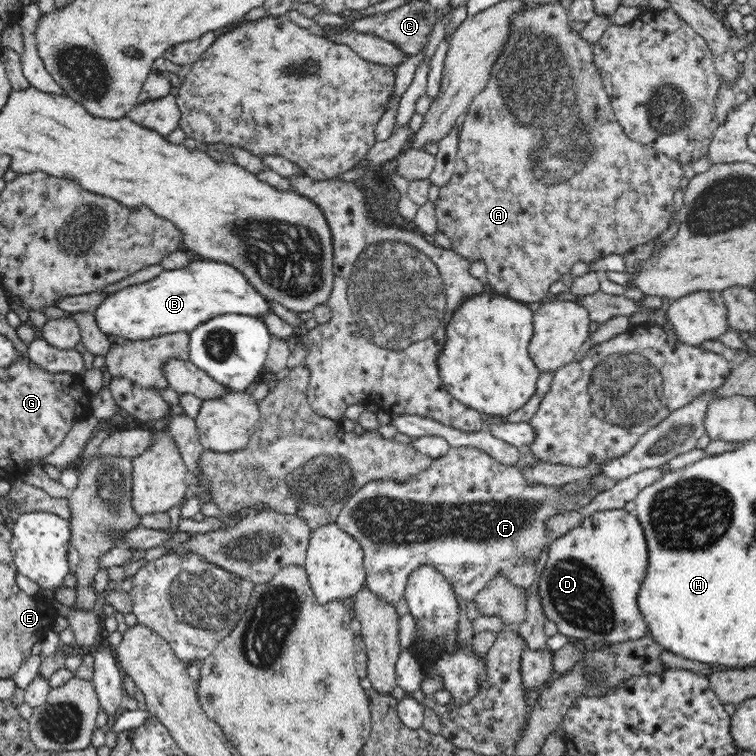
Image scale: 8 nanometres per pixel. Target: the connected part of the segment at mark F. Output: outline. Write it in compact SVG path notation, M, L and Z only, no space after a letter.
M451 447L449 451L442 455L440 458L434 459L432 464L426 470L420 471L417 475L409 476L406 479L394 479L386 478L382 480L375 480L367 482L356 494L354 494L346 505L339 512L337 516L337 525L352 538L356 539L362 547L364 556L363 562L365 565L365 582L364 587L370 589L370 593L378 595L380 601L386 601L390 605L396 605L400 598L405 596L406 583L409 581L409 576L419 566L428 565L434 567L438 572L444 575L444 578L453 586L453 591L471 606L475 606L475 598L480 594L481 590L493 581L493 578L502 575L506 577L514 587L528 590L534 584L536 576L540 575L538 570L539 555L544 551L548 552L548 546L550 546L553 538L547 522L549 518L556 517L558 515L565 515L566 513L582 512L586 506L590 506L593 500L598 496L598 493L607 491L608 486L613 485L613 481L609 481L607 487L598 490L594 488L586 488L586 490L574 490L574 492L567 492L563 490L563 487L556 486L544 486L542 484L530 484L526 482L523 471L519 467L506 466L496 462L490 455L484 451L478 450L472 447Z

